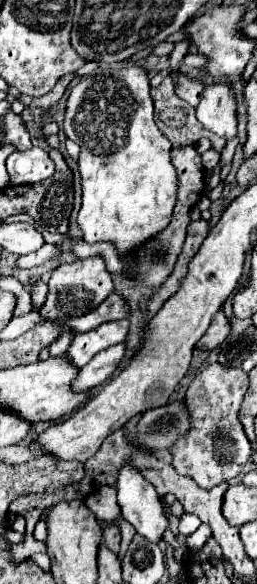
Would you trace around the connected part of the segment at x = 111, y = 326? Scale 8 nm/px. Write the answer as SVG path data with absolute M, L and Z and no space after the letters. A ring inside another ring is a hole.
M116 320L116 322L106 322L90 332L76 334L68 348L72 362L80 368L86 366L100 350L124 342L128 336L128 328L130 320Z

